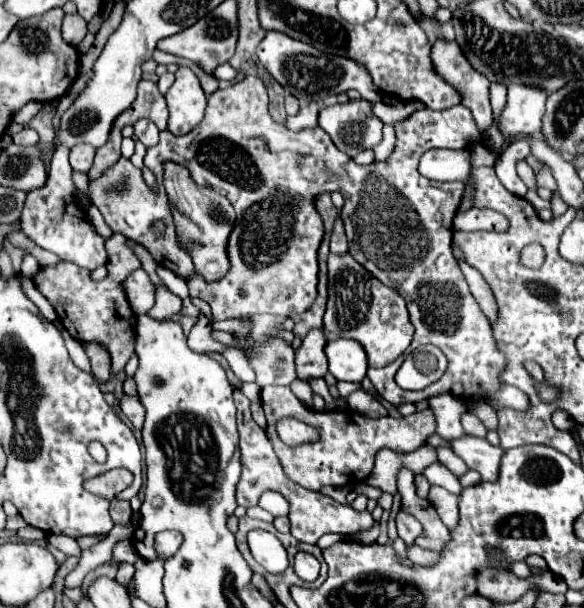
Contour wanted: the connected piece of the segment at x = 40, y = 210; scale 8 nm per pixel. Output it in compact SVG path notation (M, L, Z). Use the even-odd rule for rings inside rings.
M59 147L51 159L51 171L47 185L37 191L27 193L27 201L21 213L21 231L35 241L39 247L59 255L63 261L77 263L83 269L97 269L107 261L105 241L97 233L95 225L89 221L87 211L77 201L77 187L73 183L73 169L67 161L67 147Z

